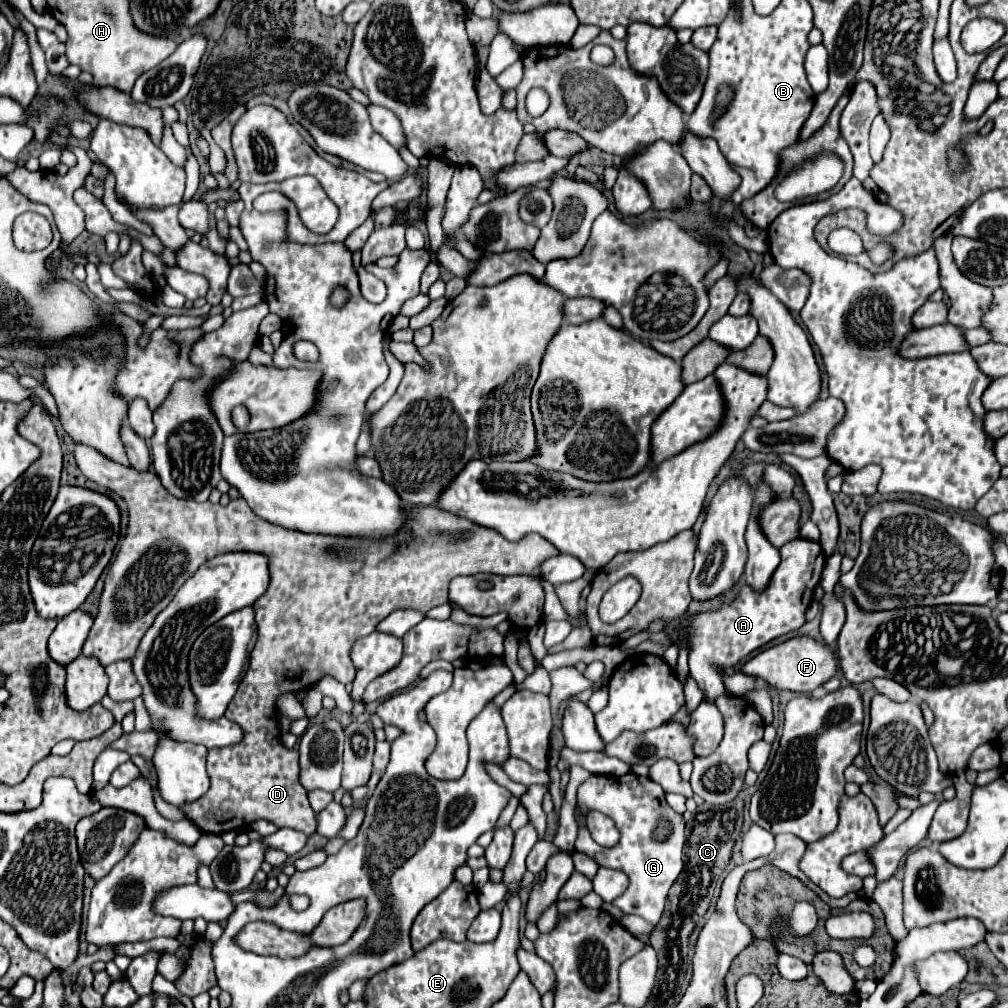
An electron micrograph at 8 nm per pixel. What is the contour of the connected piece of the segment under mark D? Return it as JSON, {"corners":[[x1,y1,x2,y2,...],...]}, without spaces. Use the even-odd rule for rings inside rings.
{"corners":[[76,444,76,450,74,450,74,456,76,456,76,464,78,468,82,470,82,474,96,482,98,486,104,486,112,492,116,492,128,506,128,530,126,530,126,536,122,540,122,546,116,554,116,558,112,560,110,564,110,570,108,570,108,576,104,580,104,590,102,590,102,596,100,596,100,608,98,608,98,614,94,618,94,624,92,624,92,630,82,646,82,654,84,656,92,656,92,658,98,658,98,662,102,666,108,666,112,662,118,662,118,660,128,660,132,658,134,650,138,648,138,642,140,638,144,636,144,630,148,630,156,618,156,614,160,610,164,610,168,606,168,602,176,596,178,588,210,558,218,556,218,554,226,554,226,552,258,552,258,554,266,554,268,556,268,570,270,570,270,584,268,584,268,590,254,602,254,612,256,612,256,626,258,626,258,640,250,652,250,662,248,662,248,670,236,690,236,696,232,698,232,702,228,704,228,710,224,712,224,716,236,724,240,724,240,728,244,730,244,738,242,742,238,742,236,746,224,746,224,748,210,748,206,756,206,768,210,779,210,788,202,798,198,798,196,802,188,802,188,806,182,806,180,810,184,812,184,816,196,824,204,834,224,834,224,832,230,832,230,830,238,830,238,828,244,828,260,818,276,824,278,828,294,828,294,830,302,830,304,834,314,834,316,832,316,818,314,818,314,810,310,808,310,802,306,798,306,790,300,786,300,766,298,766,298,750,288,750,286,746,282,746,280,742,280,730,278,730,278,718,276,718,276,698,280,694,286,694,286,692,302,692,306,690,308,686,314,686,320,678,324,676,332,676,336,678,338,682,342,684,350,684,352,678,354,678,354,666,350,662,350,648,352,648,352,642,362,638,362,636,368,636,370,632,376,630,376,626,394,610,400,610,400,608,412,608,412,610,418,610,418,612,428,612,430,608,434,606,440,606,444,602,448,602,448,582,456,576,462,576,462,574,478,574,478,572,492,572,492,574,500,574,500,576,512,576,512,574,532,574,532,572,538,572,540,568,540,562,544,562,546,558,552,558,556,554,560,554,556,550,556,546,552,546,550,542,544,542,544,538,540,538,540,534,528,534,528,538,520,538,520,542,510,542,506,540,502,534,496,534,496,530,488,530,486,526,476,526,474,522,468,522,466,518,456,518,456,514,448,514,444,510,436,510,436,506,412,506,412,504,404,504,402,510,408,518,408,522,404,522,404,530,400,530,400,534,396,534,396,538,388,538,388,542,372,542,372,538,366,538,366,540,354,540,354,538,332,538,332,536,320,536,320,534,306,534,306,532,300,532,300,530,290,530,290,528,282,528,282,526,276,526,276,524,270,524,262,518,258,518,250,508,248,504,238,498,234,502,230,502,228,506,220,506,220,504,212,504,212,502,194,502,194,500,180,500,172,494,166,492,166,488,160,484,158,476,154,472,146,472,146,474,140,474,136,472,134,468,126,468,118,462,112,462,108,460,106,456,102,456,100,452,88,448,88,446,82,446,82,444],[322,542,328,544,328,548,322,548]]}

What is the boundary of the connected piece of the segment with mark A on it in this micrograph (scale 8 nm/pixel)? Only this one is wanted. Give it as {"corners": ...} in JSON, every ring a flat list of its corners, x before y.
{"corners":[[796,538,780,548,780,556,782,562,762,592,756,592,744,584,732,602,722,604,714,612,700,612,690,616,686,622,674,628,672,636,668,636,672,644,678,640,684,640,688,644,690,676,698,682,706,698,712,702,718,696,726,694,722,682,722,672,726,666,736,666,756,648,782,634,796,632,806,622,804,614,814,600,814,588,820,584,824,570,824,550,818,542]]}

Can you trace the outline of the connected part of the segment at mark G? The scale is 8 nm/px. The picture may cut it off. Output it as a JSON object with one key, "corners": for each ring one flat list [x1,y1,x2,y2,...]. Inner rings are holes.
{"corners":[[628,772,620,778,606,776,606,774,594,774,578,786,578,802,576,802,576,810,580,814,598,810,598,812,610,816,622,834,620,842,614,848,602,848,592,840,586,826,578,826,576,850,594,858,598,862,598,866,622,870,628,876,630,888,626,888,626,892,622,896,618,896,612,904,626,914,642,916,650,924,656,924,660,920,668,890,684,868,684,860,682,860,684,840,686,840,684,816,674,812,668,806,664,796,666,796,664,790,646,776,636,776,632,772],[660,818,668,818,672,822,672,836,666,842,652,840,652,830]]}

